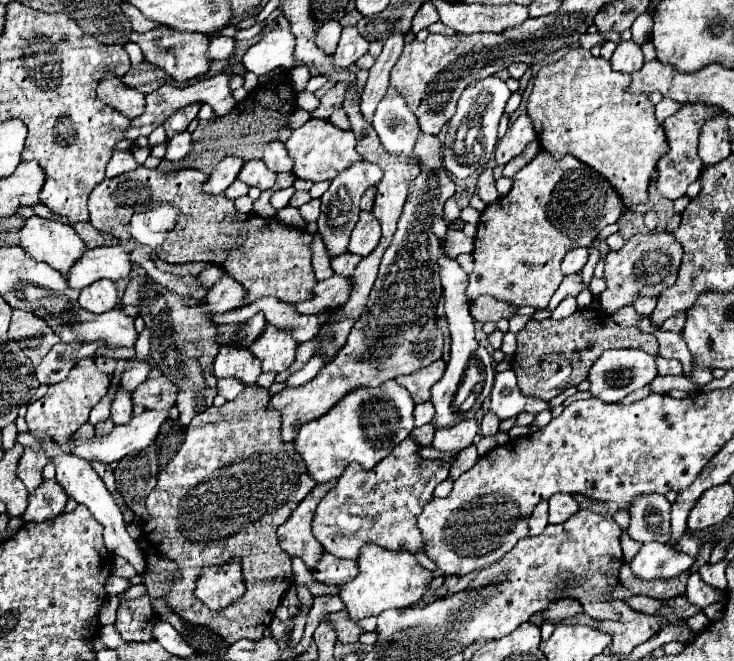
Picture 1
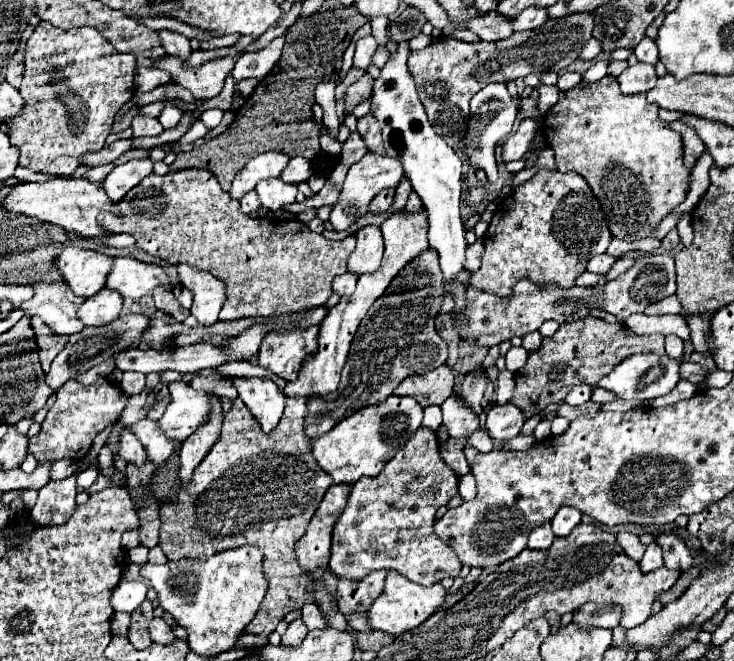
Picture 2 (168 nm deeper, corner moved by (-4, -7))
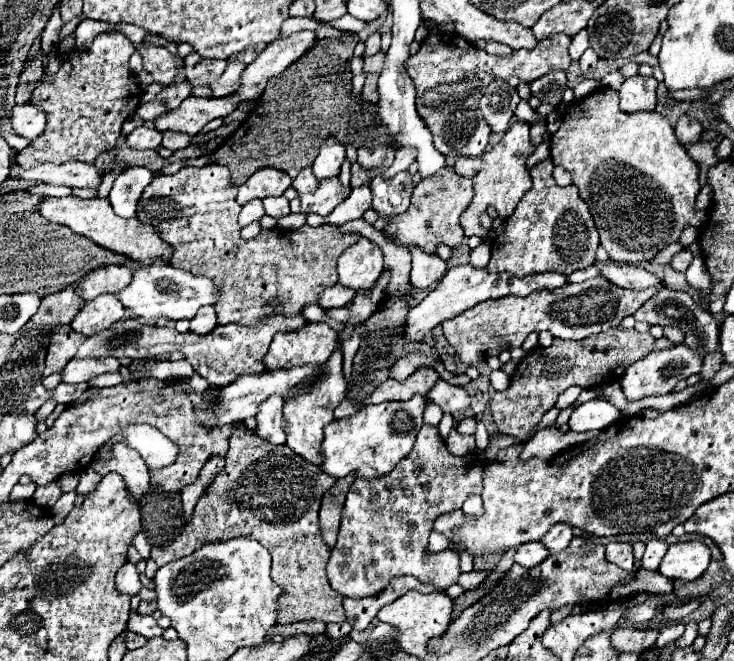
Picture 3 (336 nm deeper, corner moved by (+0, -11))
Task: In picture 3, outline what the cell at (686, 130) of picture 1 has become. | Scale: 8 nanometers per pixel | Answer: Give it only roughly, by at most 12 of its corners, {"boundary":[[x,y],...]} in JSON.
{"boundary":[[688,115],[678,119],[674,131],[682,145],[700,141],[704,127]]}

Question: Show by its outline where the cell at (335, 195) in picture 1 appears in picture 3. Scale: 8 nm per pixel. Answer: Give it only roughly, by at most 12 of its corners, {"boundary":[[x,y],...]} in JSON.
{"boundary":[[400,147],[388,171],[372,171],[372,177],[392,177],[416,161],[414,147]]}

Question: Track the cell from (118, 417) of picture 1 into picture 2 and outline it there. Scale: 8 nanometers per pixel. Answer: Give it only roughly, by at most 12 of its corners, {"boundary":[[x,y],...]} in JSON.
{"boundary":[[124,427],[114,461],[144,463],[146,449]]}

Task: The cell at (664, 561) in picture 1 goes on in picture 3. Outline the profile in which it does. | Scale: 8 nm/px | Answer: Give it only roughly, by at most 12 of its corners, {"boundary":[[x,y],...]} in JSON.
{"boundary":[[652,539],[646,543],[642,567],[658,571],[666,555],[666,541]]}

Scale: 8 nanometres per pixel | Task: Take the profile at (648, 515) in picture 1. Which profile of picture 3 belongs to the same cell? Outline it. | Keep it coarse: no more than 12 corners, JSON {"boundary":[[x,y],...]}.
{"boundary":[[702,541],[674,543],[660,563],[668,579],[694,581],[710,563]]}

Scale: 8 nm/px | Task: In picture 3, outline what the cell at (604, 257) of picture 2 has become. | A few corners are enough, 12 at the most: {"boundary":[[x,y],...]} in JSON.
{"boundary":[[606,263],[602,275],[626,289],[664,285],[640,265]]}

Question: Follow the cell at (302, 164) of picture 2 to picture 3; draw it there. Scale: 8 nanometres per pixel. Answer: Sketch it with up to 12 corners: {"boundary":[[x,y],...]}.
{"boundary":[[312,169],[300,171],[292,181],[300,195],[314,193],[320,181]]}

